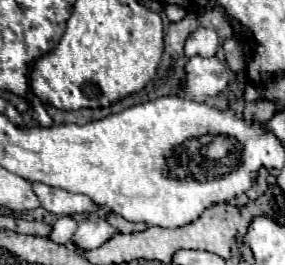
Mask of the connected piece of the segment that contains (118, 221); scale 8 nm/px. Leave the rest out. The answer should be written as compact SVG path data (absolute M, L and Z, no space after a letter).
M108 214L106 216L106 220L118 230L118 232L122 232L122 234L132 234L132 232L142 232L142 230L146 230L148 226L146 224L128 222L128 220L124 220L122 216L118 216L118 214Z

